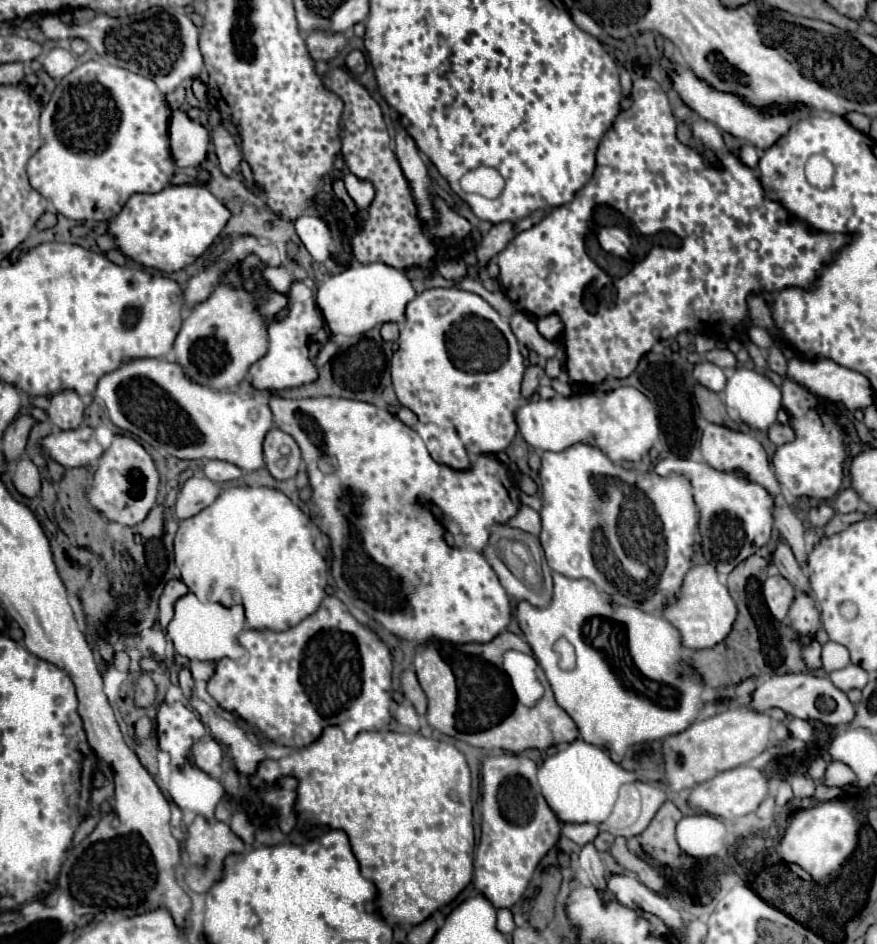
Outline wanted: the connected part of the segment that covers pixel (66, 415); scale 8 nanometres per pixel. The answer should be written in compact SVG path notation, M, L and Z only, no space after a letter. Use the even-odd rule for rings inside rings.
M64 391L58 393L50 399L50 407L46 409L48 419L52 421L54 427L68 431L68 429L78 429L82 423L84 415L84 399L78 393Z

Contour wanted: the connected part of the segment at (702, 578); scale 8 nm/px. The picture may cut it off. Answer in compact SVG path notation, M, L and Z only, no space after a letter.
M694 565L684 575L678 597L662 609L662 617L668 619L680 631L682 645L686 649L696 651L696 649L714 647L726 639L726 635L730 633L732 623L736 619L736 605L728 593L726 585L722 585L718 581L716 569L712 569L712 565Z

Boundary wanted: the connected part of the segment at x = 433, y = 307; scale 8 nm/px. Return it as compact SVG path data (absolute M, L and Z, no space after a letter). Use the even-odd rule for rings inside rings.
M428 289L408 303L406 321L400 325L398 345L400 349L392 357L394 391L398 401L416 413L420 423L432 422L432 425L456 429L458 441L466 447L470 457L500 453L512 443L518 431L514 413L522 397L520 383L524 375L524 357L508 321L502 319L488 301L462 289ZM444 301L450 301L452 309L446 315L438 315L438 307Z

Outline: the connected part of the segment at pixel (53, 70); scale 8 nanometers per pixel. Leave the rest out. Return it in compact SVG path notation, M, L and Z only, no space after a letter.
M54 47L52 51L48 51L44 57L42 57L42 69L54 79L54 81L60 81L62 77L66 77L76 65L78 65L78 59L64 47Z

